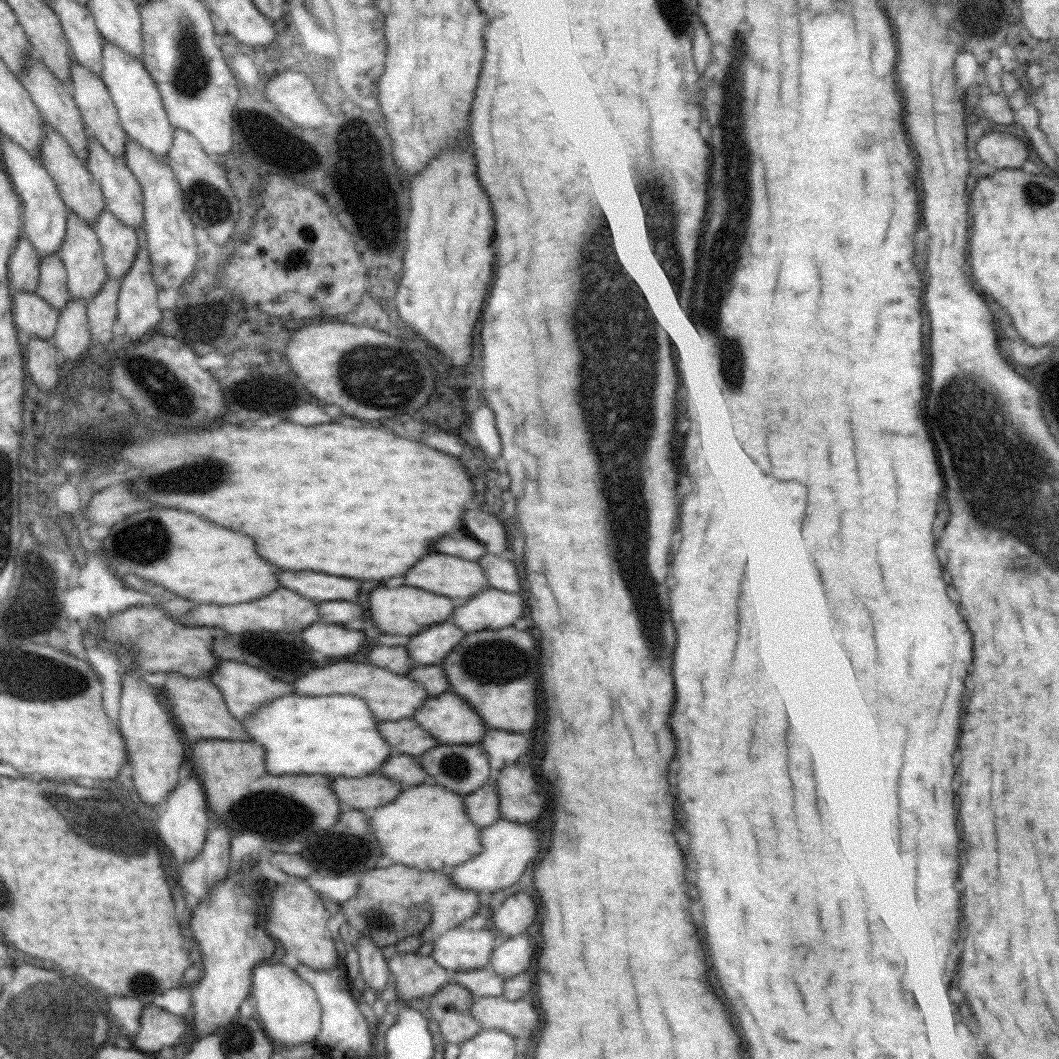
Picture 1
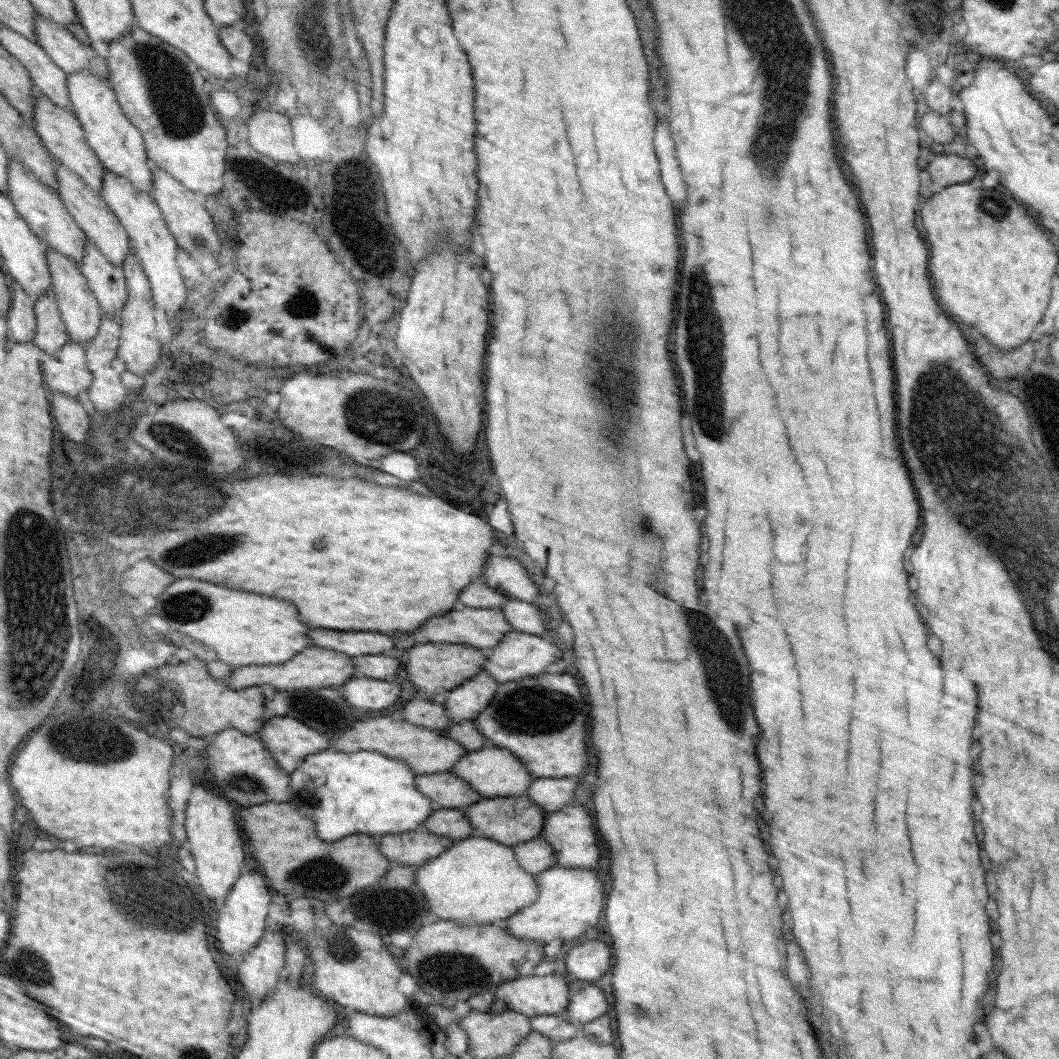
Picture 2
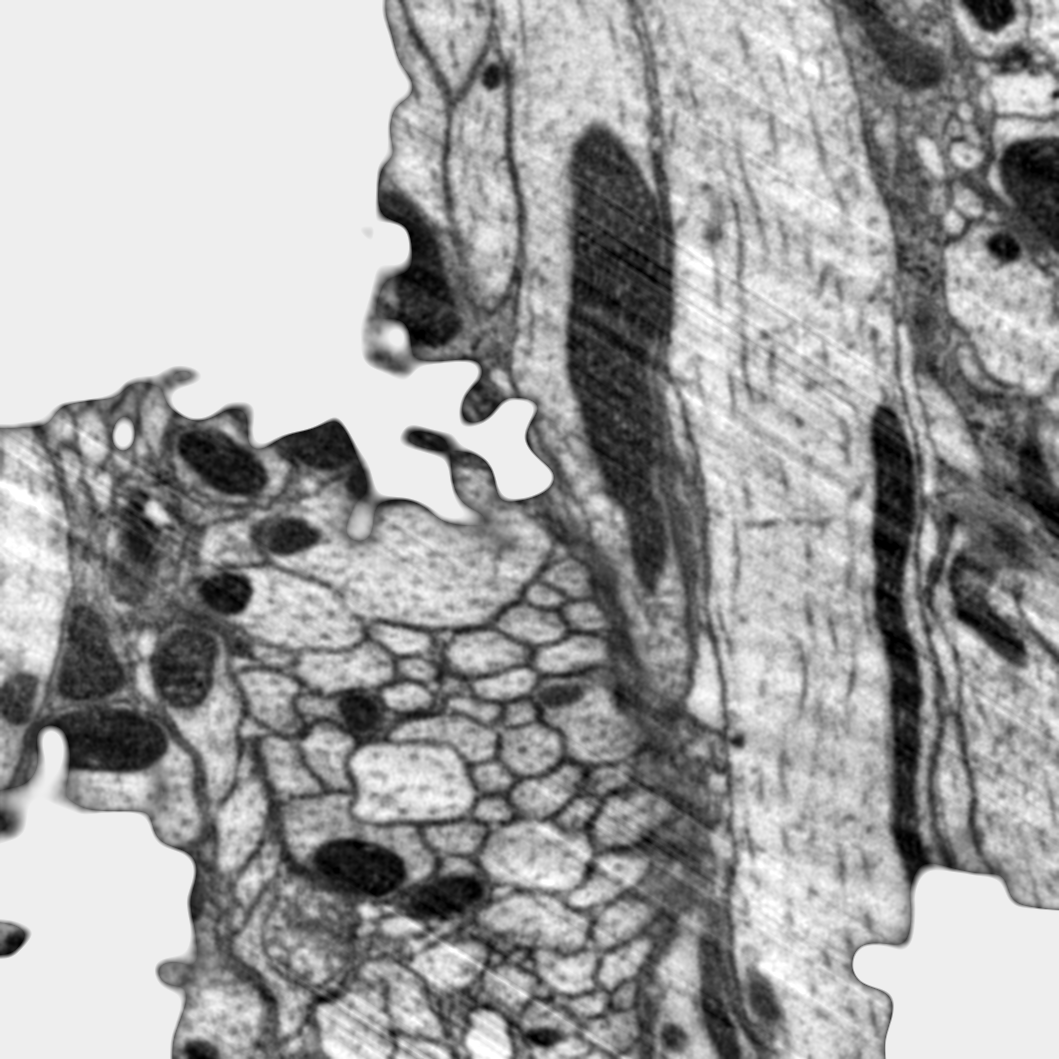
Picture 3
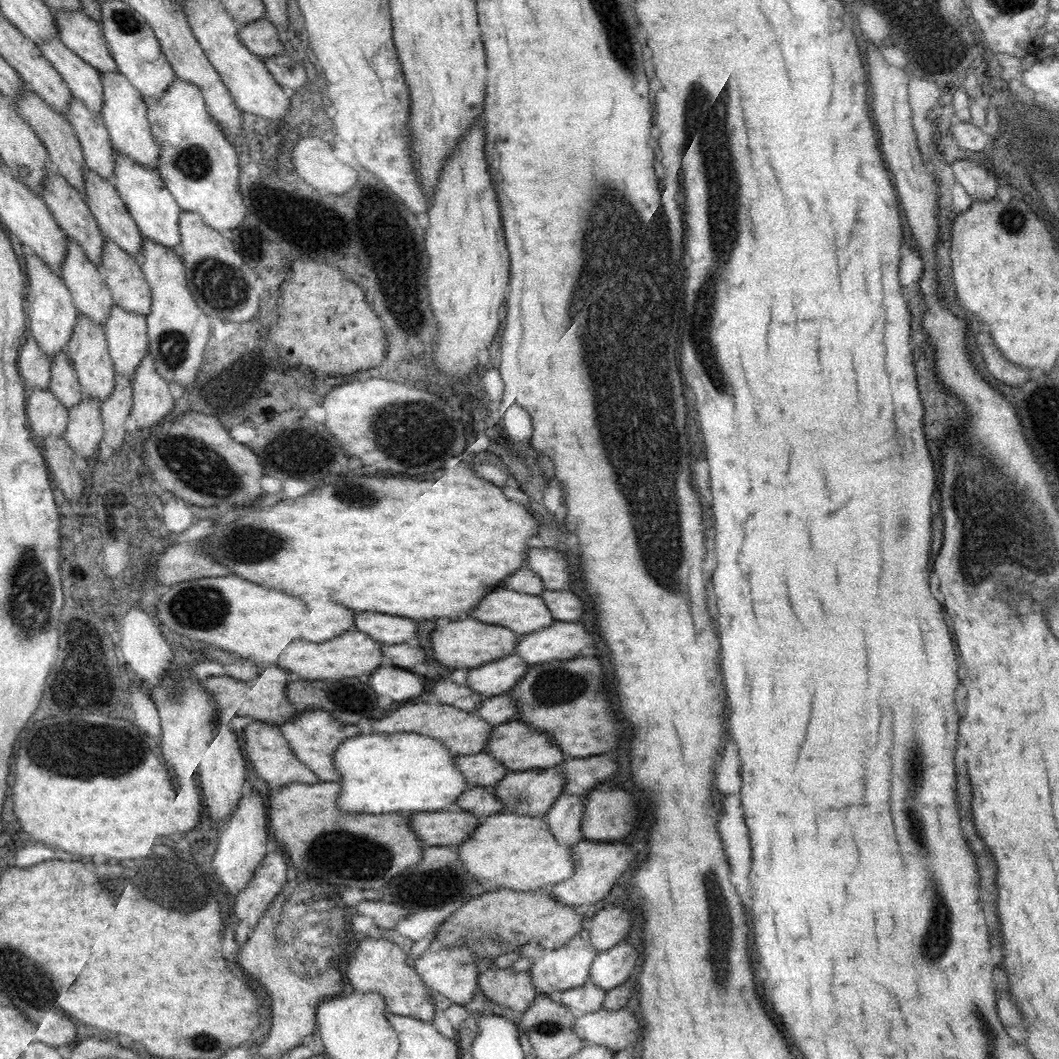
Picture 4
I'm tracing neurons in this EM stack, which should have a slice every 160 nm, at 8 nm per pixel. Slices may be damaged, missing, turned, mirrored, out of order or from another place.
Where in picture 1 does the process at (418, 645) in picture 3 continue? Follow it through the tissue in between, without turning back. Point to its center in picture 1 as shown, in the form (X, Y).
(309, 584)

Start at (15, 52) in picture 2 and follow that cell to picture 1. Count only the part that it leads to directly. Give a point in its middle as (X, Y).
(84, 41)

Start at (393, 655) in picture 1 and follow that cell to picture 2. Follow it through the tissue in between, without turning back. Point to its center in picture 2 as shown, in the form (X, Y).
(424, 714)

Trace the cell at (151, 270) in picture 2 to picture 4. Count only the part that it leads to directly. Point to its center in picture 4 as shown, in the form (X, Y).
(177, 331)

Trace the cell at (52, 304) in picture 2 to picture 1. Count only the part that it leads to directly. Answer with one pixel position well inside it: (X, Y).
(51, 286)

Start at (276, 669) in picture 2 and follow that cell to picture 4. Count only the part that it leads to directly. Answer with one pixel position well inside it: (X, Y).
(352, 654)

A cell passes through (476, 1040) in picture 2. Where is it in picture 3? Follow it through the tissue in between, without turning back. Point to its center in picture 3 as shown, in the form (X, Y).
(514, 988)

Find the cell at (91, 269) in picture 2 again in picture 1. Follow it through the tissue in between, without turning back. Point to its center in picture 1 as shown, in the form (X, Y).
(120, 243)

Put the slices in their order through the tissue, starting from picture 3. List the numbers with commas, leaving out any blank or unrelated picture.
3, 4, 1, 2

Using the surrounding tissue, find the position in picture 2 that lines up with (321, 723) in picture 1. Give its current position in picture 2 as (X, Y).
(382, 780)

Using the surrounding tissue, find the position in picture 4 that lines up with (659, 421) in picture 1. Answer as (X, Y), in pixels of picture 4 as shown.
(684, 445)

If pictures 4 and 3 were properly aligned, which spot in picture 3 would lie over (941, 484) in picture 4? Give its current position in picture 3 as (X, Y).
(933, 495)

